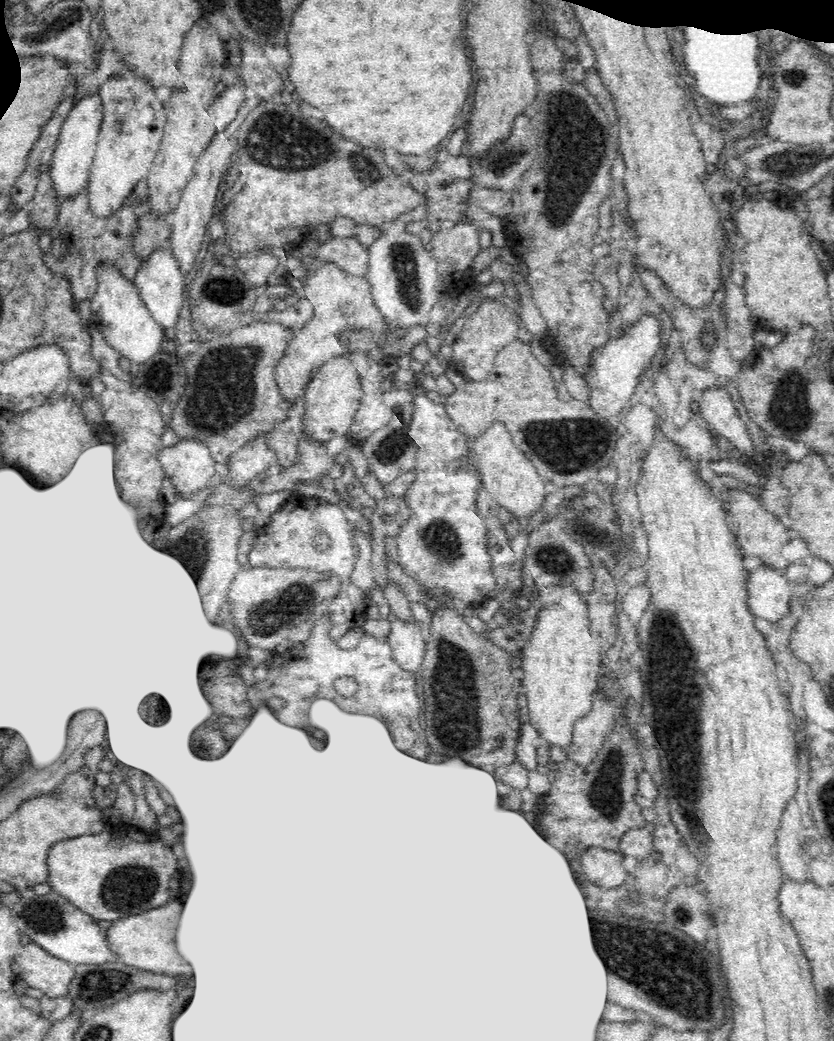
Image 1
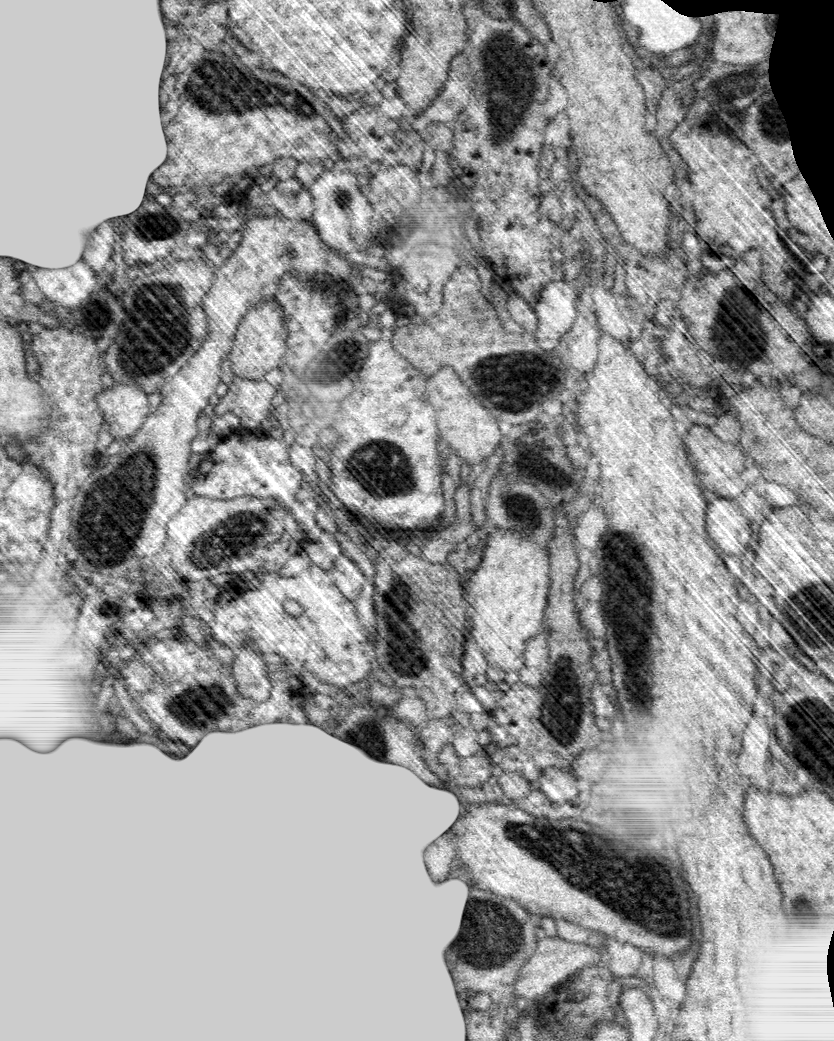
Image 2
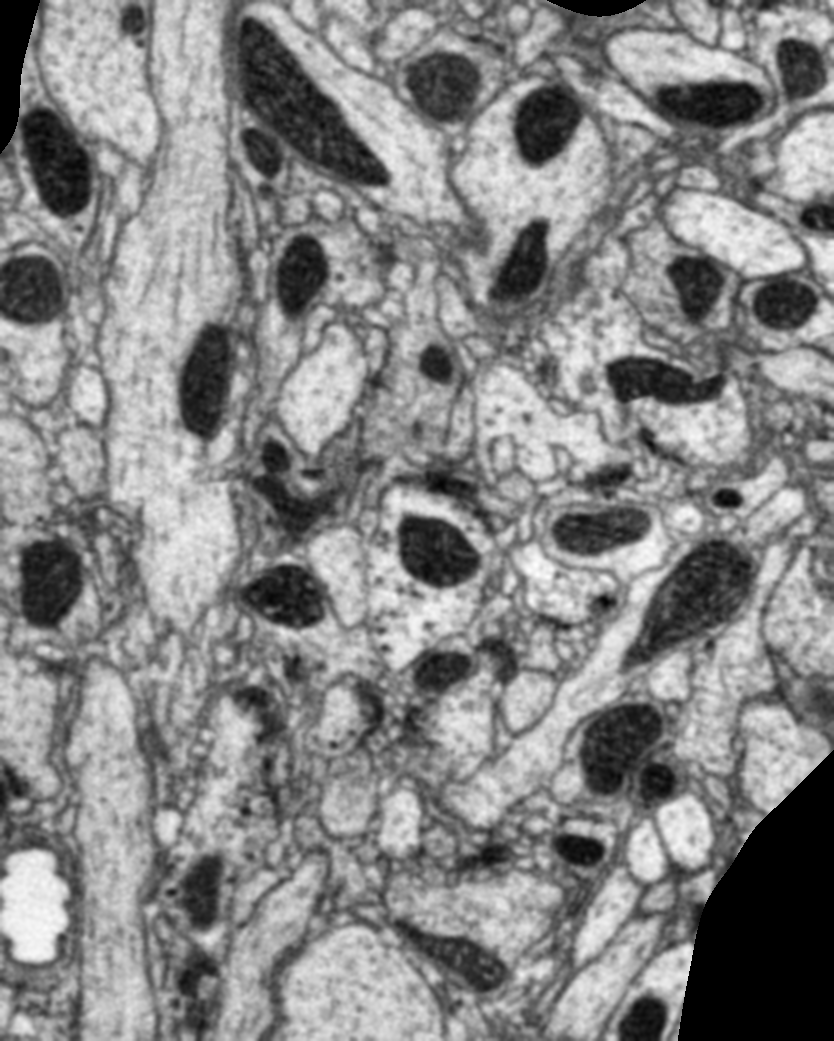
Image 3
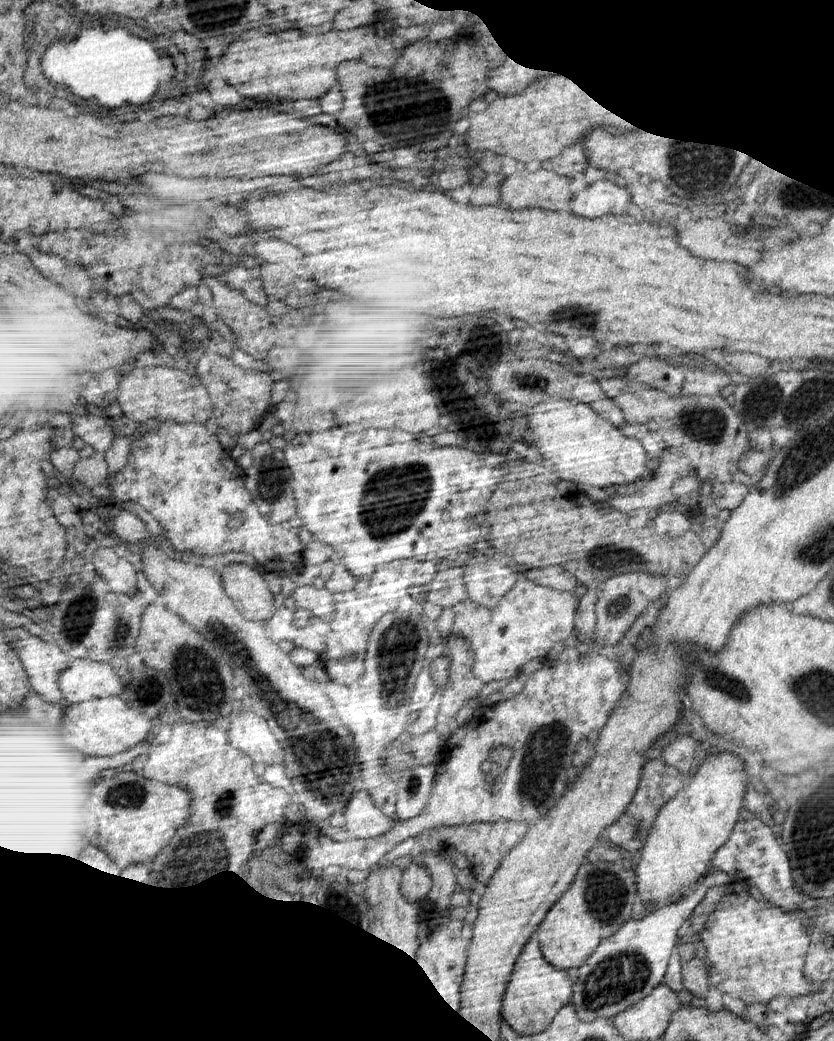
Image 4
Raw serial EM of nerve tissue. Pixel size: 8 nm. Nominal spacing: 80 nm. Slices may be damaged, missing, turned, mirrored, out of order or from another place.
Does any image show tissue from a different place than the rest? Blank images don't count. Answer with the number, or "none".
none

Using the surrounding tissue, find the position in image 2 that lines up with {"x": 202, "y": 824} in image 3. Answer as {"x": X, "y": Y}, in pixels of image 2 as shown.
{"x": 526, "y": 142}

